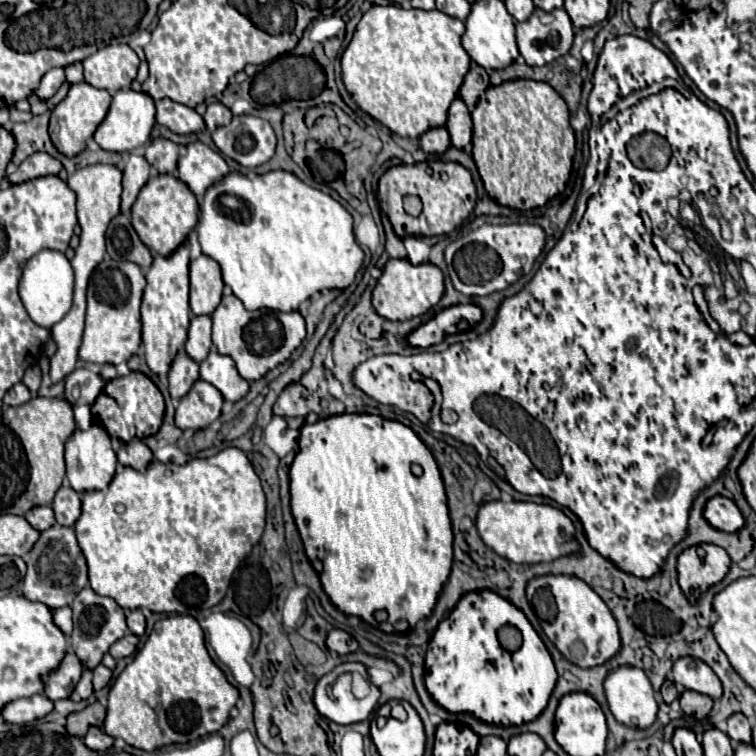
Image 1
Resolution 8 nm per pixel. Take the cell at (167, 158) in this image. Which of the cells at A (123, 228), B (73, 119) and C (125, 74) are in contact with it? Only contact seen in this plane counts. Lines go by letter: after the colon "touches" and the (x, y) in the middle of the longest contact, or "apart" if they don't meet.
A: apart
B: apart
C: apart

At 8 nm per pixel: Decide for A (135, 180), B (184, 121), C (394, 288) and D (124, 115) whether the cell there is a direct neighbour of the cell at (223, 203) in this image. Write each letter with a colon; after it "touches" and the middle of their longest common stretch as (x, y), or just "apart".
A: apart
B: apart
C: apart
D: apart

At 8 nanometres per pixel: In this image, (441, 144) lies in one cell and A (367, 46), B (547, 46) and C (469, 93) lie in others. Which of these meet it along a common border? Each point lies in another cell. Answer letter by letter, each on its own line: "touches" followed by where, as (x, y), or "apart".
A: touches (430, 129)
B: apart
C: apart

